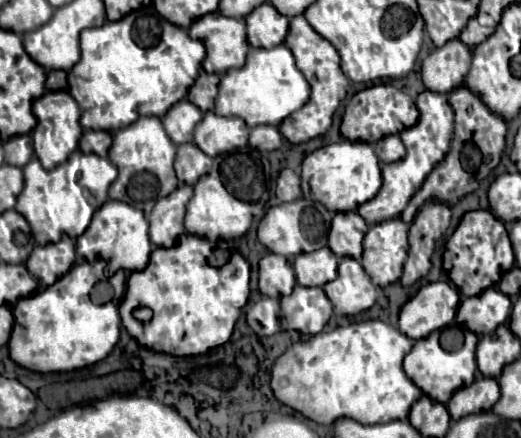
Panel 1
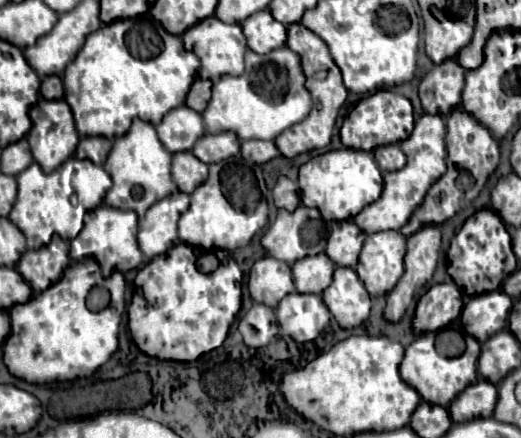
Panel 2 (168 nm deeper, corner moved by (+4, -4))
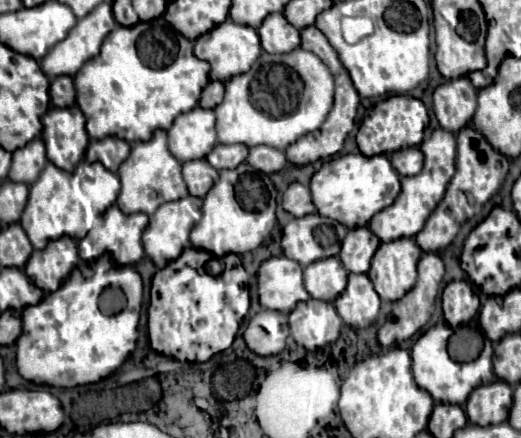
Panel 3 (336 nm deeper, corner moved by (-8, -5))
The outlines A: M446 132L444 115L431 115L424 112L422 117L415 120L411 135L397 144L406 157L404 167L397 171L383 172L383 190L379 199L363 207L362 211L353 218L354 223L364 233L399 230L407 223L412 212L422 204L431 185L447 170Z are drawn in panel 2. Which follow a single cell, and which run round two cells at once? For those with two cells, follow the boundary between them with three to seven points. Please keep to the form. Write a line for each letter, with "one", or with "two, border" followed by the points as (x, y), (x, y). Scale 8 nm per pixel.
A: one

